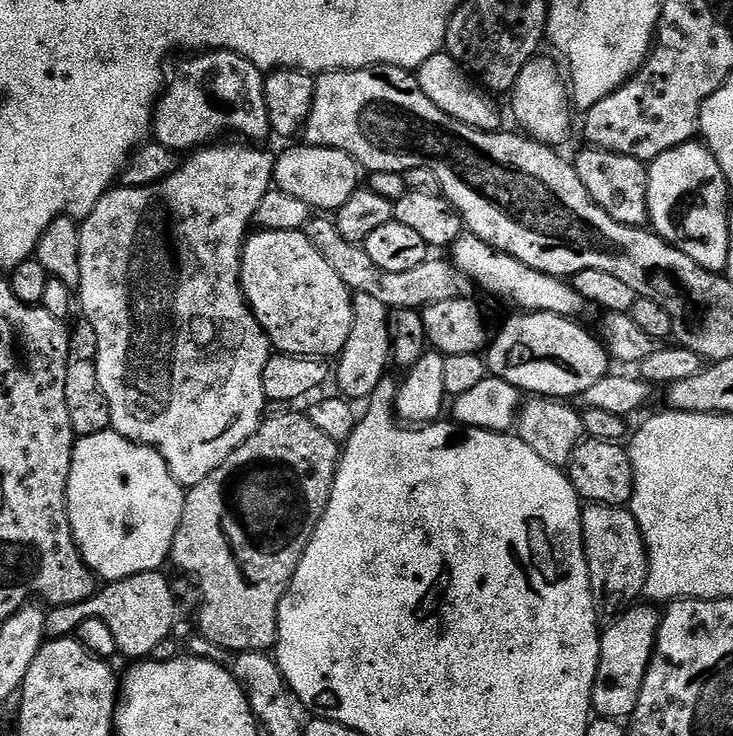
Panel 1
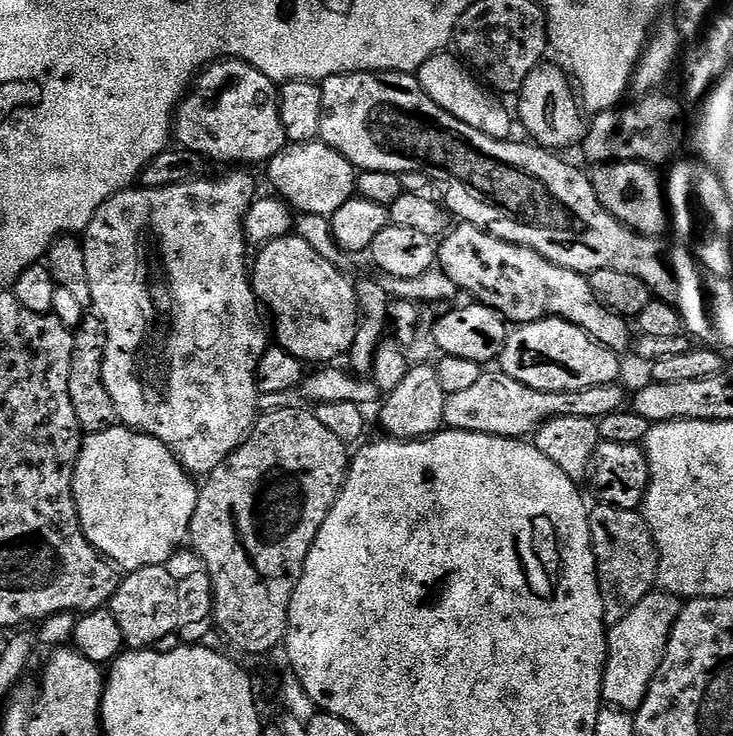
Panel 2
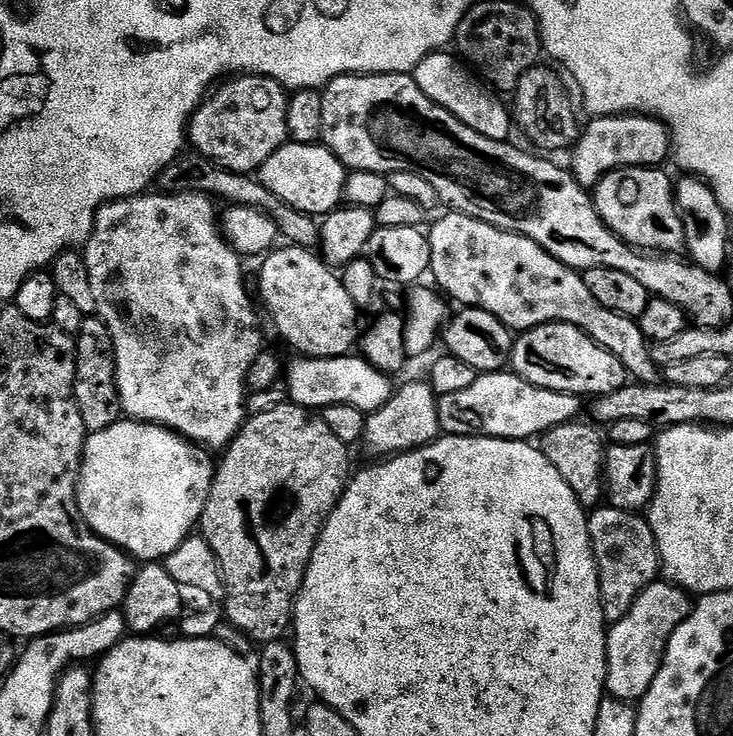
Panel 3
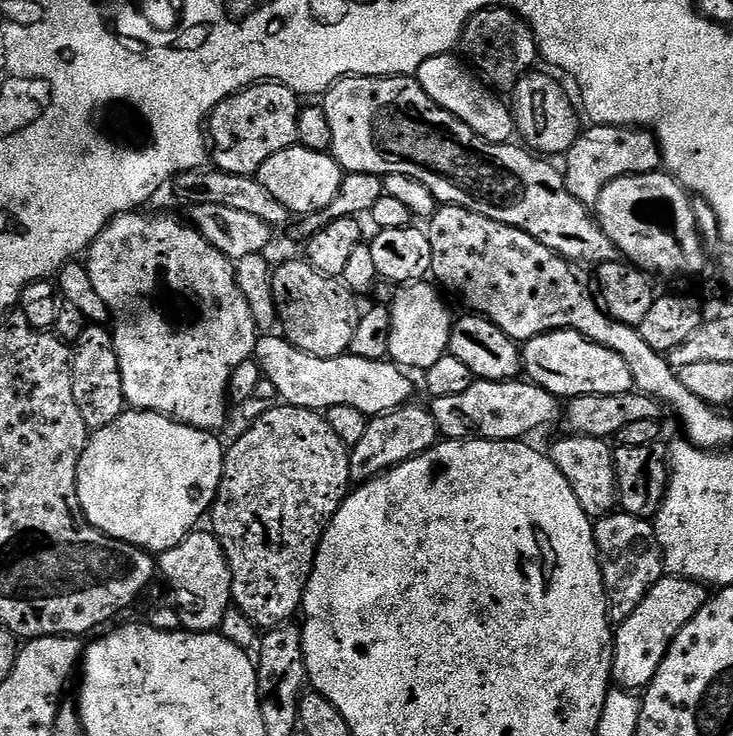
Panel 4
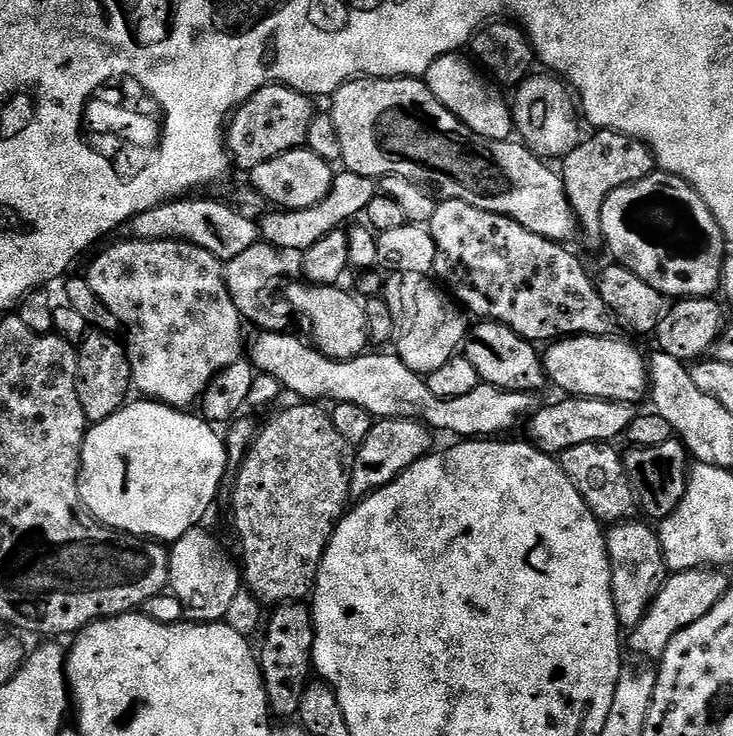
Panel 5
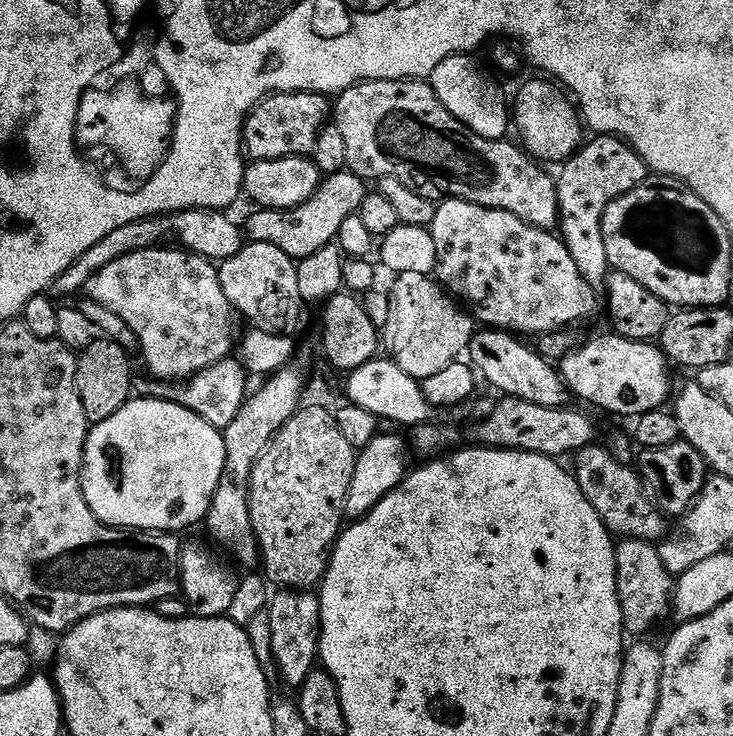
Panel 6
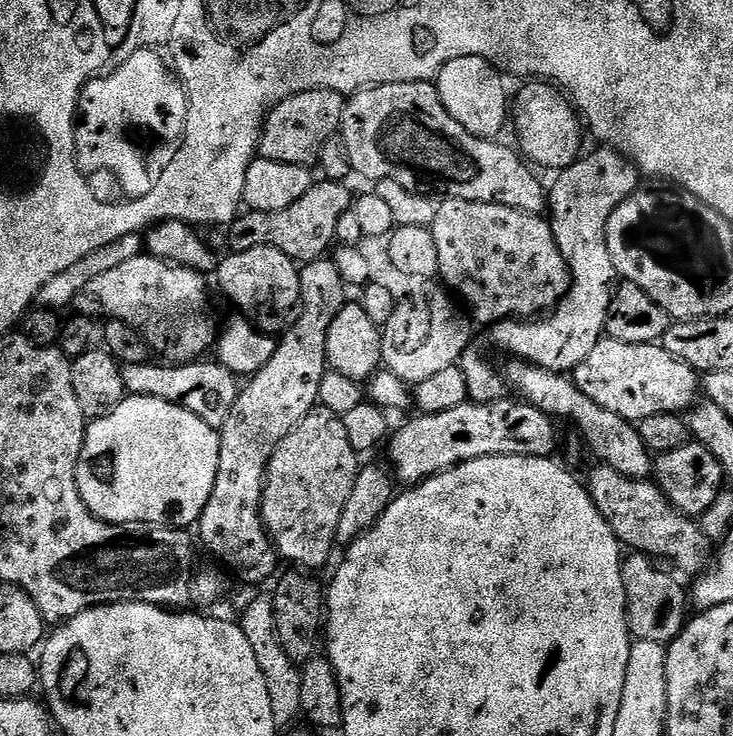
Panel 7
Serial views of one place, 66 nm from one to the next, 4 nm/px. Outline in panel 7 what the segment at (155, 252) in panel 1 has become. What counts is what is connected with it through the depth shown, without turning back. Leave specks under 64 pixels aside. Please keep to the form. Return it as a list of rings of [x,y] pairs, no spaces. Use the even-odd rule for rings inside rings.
[[[141,254],[138,258],[130,258],[130,262],[122,262],[114,270],[93,278],[78,294],[74,305],[75,311],[81,316],[121,320],[142,334],[153,353],[161,352],[161,357],[178,364],[190,364],[209,355],[208,347],[218,340],[218,324],[212,321],[212,312],[208,309],[208,284],[205,273],[196,272],[186,265],[168,263],[149,254]]]

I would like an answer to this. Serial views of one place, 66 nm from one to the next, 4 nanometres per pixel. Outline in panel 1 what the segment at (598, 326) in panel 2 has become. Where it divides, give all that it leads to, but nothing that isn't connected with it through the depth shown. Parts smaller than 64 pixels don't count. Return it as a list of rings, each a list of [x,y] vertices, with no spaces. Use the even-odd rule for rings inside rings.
[[[465,231],[450,246],[450,259],[459,272],[464,272],[472,279],[473,285],[508,304],[513,304],[513,309],[525,312],[549,312],[569,318],[580,318],[586,309],[586,302],[582,294],[572,289],[567,279],[551,276],[545,272],[534,270],[518,258],[505,252],[498,252],[486,242],[482,242],[474,233]]]

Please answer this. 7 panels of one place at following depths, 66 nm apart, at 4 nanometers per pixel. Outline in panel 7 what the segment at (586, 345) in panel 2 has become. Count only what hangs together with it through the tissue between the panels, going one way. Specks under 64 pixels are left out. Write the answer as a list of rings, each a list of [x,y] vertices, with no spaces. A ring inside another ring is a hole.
[[[607,338],[600,340],[598,346],[590,350],[590,355],[574,369],[574,379],[578,390],[582,390],[586,398],[598,402],[602,410],[610,410],[610,414],[618,414],[633,422],[639,422],[642,418],[650,418],[650,414],[683,413],[697,403],[696,392],[698,396],[702,388],[702,380],[698,373],[686,362],[670,355],[659,343],[627,344]]]

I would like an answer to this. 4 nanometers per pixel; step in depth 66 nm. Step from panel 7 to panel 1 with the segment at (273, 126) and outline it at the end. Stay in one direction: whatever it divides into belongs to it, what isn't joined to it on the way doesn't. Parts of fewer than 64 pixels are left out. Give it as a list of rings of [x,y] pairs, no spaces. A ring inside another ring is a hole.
[[[200,50],[195,54],[188,54],[184,61],[176,68],[176,73],[171,73],[170,79],[167,81],[166,87],[152,114],[152,130],[151,135],[154,137],[155,143],[166,146],[171,152],[177,154],[188,154],[193,150],[199,149],[201,146],[207,146],[213,142],[219,141],[227,132],[237,132],[237,137],[243,138],[248,142],[264,142],[260,140],[269,139],[272,127],[270,126],[270,114],[266,114],[266,90],[264,89],[265,73],[257,68],[255,64],[251,64],[246,58],[242,58],[237,52],[225,52],[223,50]]]

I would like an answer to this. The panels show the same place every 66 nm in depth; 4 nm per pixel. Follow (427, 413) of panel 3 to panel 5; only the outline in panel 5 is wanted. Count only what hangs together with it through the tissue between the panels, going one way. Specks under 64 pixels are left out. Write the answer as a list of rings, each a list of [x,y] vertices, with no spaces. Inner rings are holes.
[[[377,419],[372,425],[370,434],[366,434],[366,442],[355,449],[350,460],[348,473],[348,495],[352,498],[363,498],[376,489],[394,482],[411,464],[429,455],[433,451],[432,436],[428,425],[419,420],[386,420]]]

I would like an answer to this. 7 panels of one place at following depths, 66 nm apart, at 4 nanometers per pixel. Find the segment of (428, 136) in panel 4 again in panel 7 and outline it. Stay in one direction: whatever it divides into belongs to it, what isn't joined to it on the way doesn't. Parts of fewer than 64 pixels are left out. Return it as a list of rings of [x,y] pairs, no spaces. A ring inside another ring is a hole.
[[[415,80],[414,82],[398,82],[397,84],[377,84],[351,93],[344,105],[344,120],[340,123],[339,135],[343,136],[346,142],[346,151],[349,154],[349,161],[352,163],[353,173],[356,176],[365,176],[369,182],[394,178],[394,182],[406,186],[406,190],[411,192],[424,192],[427,189],[432,194],[444,192],[440,194],[454,200],[477,200],[487,204],[505,204],[523,212],[535,212],[537,214],[545,211],[546,188],[545,185],[544,188],[540,185],[539,178],[535,176],[537,173],[530,167],[529,161],[519,151],[513,150],[511,152],[506,145],[496,144],[500,142],[497,142],[495,139],[487,140],[481,136],[470,134],[470,130],[466,130],[466,126],[462,126],[462,122],[454,122],[454,118],[450,118],[450,110],[446,110],[446,106],[442,106],[442,98],[438,94],[435,83],[426,80]]]

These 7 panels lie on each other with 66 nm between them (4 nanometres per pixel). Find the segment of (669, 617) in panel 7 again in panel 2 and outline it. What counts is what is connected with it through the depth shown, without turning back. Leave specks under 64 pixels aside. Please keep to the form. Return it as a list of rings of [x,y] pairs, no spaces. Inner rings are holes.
[[[596,504],[588,513],[592,554],[596,559],[596,581],[602,594],[605,625],[622,622],[642,598],[654,588],[654,545],[648,523],[639,511]]]

